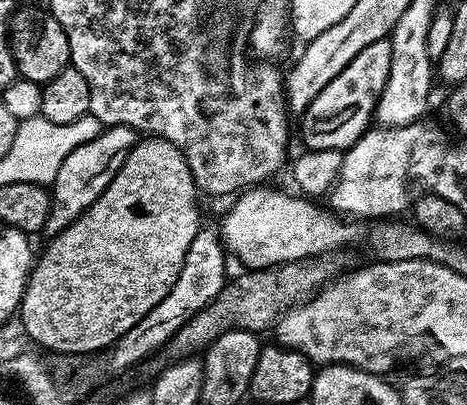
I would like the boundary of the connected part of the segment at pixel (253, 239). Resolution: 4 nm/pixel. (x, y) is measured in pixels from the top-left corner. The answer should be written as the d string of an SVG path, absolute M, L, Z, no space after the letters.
M260 185L241 192L222 219L221 242L233 258L235 255L243 263L243 268L281 267L283 263L315 259L318 255L339 252L340 247L361 237L362 231L358 228L361 226L357 222L337 213L328 214L325 206L317 207L317 202L301 194L289 195L268 186Z

